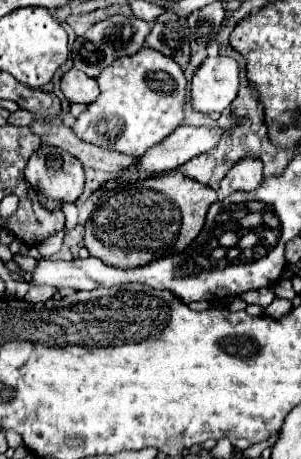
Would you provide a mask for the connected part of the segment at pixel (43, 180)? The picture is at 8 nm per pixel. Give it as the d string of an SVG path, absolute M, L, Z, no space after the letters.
M31 156L25 166L25 180L35 188L45 210L61 210L65 202L75 202L83 194L85 174L75 156Z

